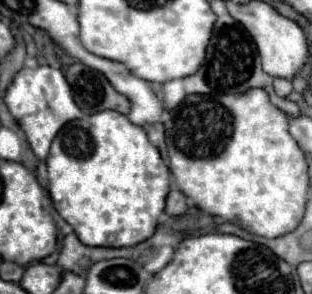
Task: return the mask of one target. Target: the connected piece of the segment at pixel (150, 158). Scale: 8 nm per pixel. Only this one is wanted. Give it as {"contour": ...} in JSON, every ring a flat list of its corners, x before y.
{"contour":[[114,110,96,112,80,120,68,122,52,142,46,158,48,187,54,208,74,228,80,242,86,246,136,246,150,238,156,230,158,216,164,212,170,192,170,172,156,146,150,144,146,130,132,124,124,114]]}

